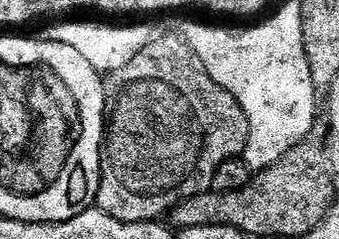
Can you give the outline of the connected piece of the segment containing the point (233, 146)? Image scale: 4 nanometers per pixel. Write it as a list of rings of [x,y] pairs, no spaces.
[[[176,37],[176,39],[155,38],[144,49],[140,49],[140,53],[136,53],[136,57],[132,57],[132,61],[128,61],[128,65],[124,65],[124,69],[113,72],[112,79],[114,79],[114,91],[112,87],[112,106],[108,111],[108,126],[102,152],[102,180],[100,181],[96,204],[96,207],[109,217],[114,217],[120,222],[161,220],[163,217],[169,216],[174,207],[180,205],[186,199],[191,199],[204,191],[211,190],[216,177],[216,169],[220,169],[222,163],[226,163],[230,159],[238,159],[243,154],[245,145],[249,141],[249,121],[244,109],[241,108],[232,93],[226,92],[209,76],[204,65],[194,56],[192,49],[182,37]]]

